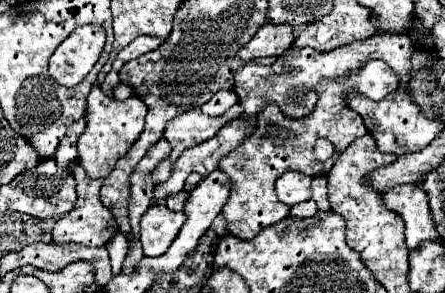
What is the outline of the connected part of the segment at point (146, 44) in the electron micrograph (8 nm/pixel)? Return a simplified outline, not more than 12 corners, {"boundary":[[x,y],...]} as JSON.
{"boundary":[[148,35],[134,39],[116,55],[112,69],[156,49],[162,39]]}

